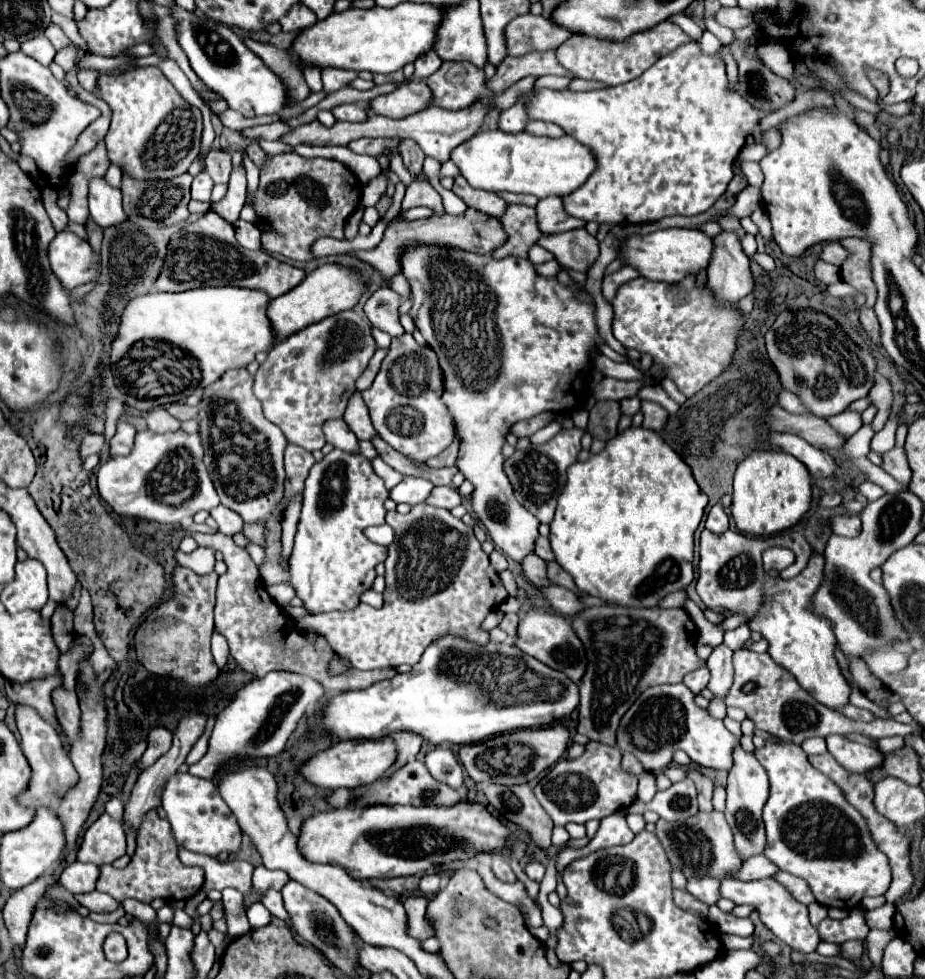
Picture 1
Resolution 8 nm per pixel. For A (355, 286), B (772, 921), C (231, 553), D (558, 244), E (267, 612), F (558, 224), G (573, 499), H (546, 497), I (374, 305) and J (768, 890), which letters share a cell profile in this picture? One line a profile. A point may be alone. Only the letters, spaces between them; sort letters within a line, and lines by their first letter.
A
B J
C E
D
F
G
H
I

